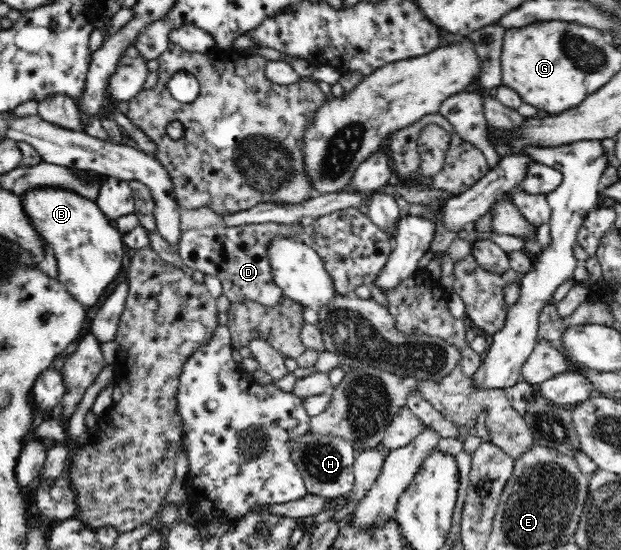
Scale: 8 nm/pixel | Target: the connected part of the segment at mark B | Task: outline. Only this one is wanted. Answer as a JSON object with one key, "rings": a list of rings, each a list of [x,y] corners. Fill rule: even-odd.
{"rings":[[[44,187],[44,190],[34,190],[21,196],[23,210],[32,220],[38,233],[42,235],[57,259],[57,279],[62,286],[78,301],[86,312],[98,304],[104,290],[116,280],[122,270],[122,259],[127,251],[120,233],[110,219],[100,210],[96,202],[82,198],[74,192],[67,192],[58,187]]]}

